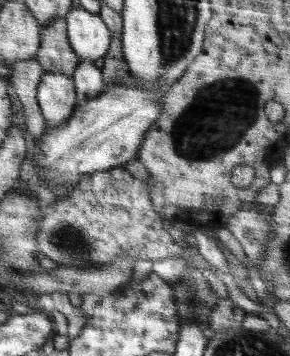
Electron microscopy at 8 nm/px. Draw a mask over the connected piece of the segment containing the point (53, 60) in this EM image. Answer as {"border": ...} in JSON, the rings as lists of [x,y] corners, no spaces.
{"border":[[[56,19],[42,28],[42,46],[34,59],[45,71],[60,70],[72,78],[75,66],[80,62],[67,38],[67,20]]]}

